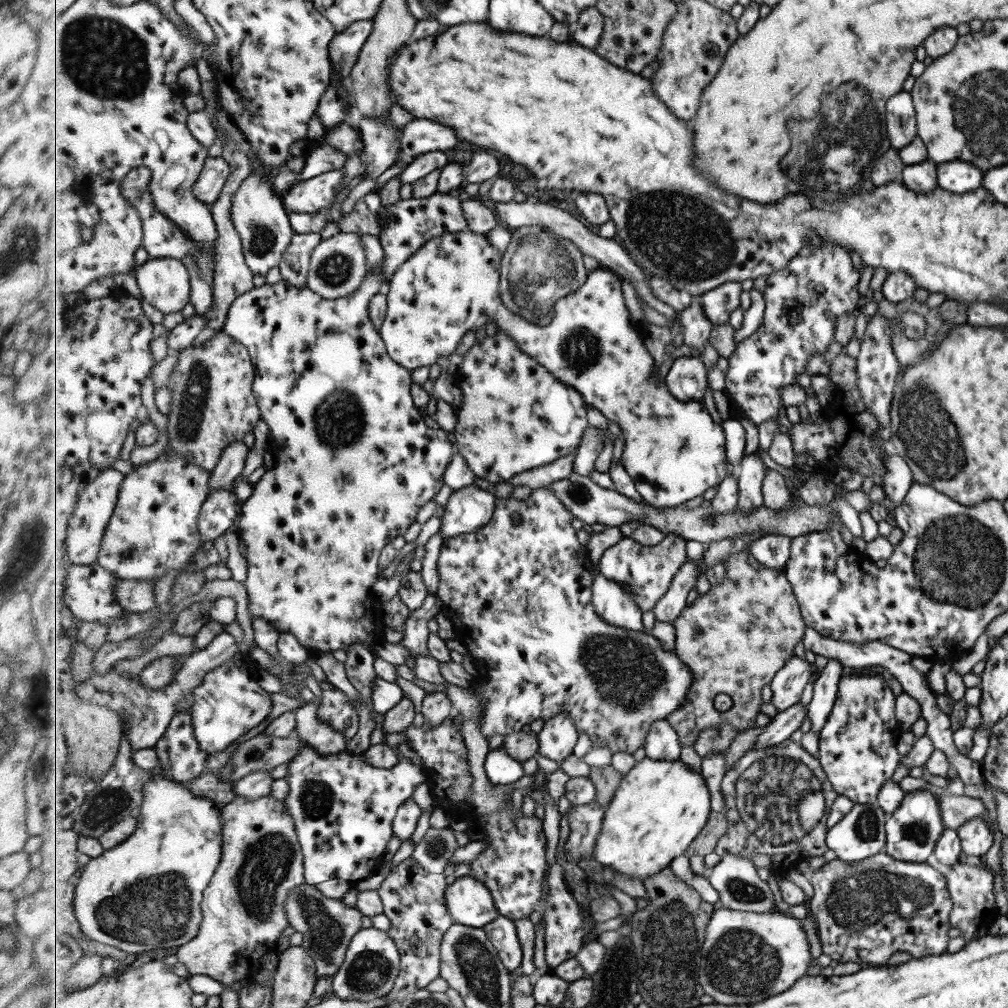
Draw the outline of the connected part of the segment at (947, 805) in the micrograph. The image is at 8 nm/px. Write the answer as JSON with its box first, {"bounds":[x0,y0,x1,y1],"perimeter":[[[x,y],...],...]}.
{"bounds":[938,794,989,829],"perimeter":[[[941,794],[938,809],[944,828],[957,829],[958,826],[970,818],[980,816],[989,828],[986,818],[986,808],[979,800],[963,796]]]}

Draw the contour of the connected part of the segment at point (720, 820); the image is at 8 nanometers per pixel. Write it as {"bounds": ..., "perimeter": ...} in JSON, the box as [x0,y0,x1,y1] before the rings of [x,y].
{"bounds":[685,811,729,857],"perimeter":[[[713,811],[710,814],[708,824],[705,825],[700,836],[693,841],[685,855],[689,857],[711,854],[717,848],[721,837],[728,833],[727,828],[729,828],[729,822],[727,822],[726,813]]]}

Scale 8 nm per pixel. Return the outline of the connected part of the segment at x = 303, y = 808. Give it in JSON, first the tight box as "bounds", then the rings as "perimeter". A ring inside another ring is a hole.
{"bounds":[284,745,427,885],"perimeter":[[[311,745],[303,747],[289,760],[285,775],[289,792],[284,802],[289,807],[289,814],[296,819],[297,834],[304,854],[306,883],[315,885],[331,878],[341,878],[349,884],[355,884],[375,874],[384,862],[389,840],[395,835],[394,820],[399,807],[412,799],[415,788],[426,782],[427,777],[423,764],[413,764],[409,758],[401,757],[399,764],[389,769],[369,764],[363,754],[340,752],[322,755]]]}

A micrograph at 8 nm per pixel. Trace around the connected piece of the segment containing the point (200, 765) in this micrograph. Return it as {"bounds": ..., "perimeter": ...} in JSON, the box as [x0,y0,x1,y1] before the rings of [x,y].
{"bounds":[155,704,211,782],"perimeter":[[[190,704],[183,707],[177,709],[168,732],[155,746],[160,766],[169,778],[178,782],[192,781],[205,774],[211,755],[201,748],[196,739]]]}

